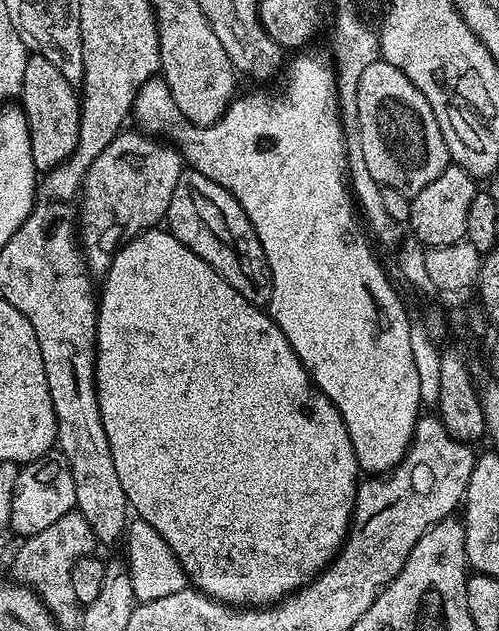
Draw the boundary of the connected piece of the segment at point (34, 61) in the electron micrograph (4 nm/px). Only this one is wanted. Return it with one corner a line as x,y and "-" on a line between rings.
29,54
26,73
22,77
19,102
30,129
30,153
34,153
37,172
47,173
62,165
78,145
80,128
80,95
77,88
46,57

